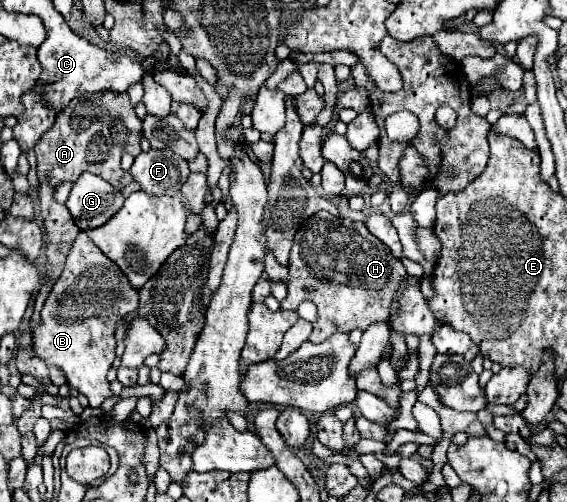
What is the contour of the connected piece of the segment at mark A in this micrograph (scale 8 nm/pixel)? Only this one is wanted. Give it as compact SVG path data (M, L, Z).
M103 91L103 95L81 95L75 97L55 119L55 125L43 133L43 139L35 145L37 155L37 177L49 177L55 187L61 181L77 181L83 171L103 177L113 187L123 189L133 181L129 171L121 169L121 155L131 153L137 157L141 153L141 119L137 117L129 95L115 95L113 91Z

